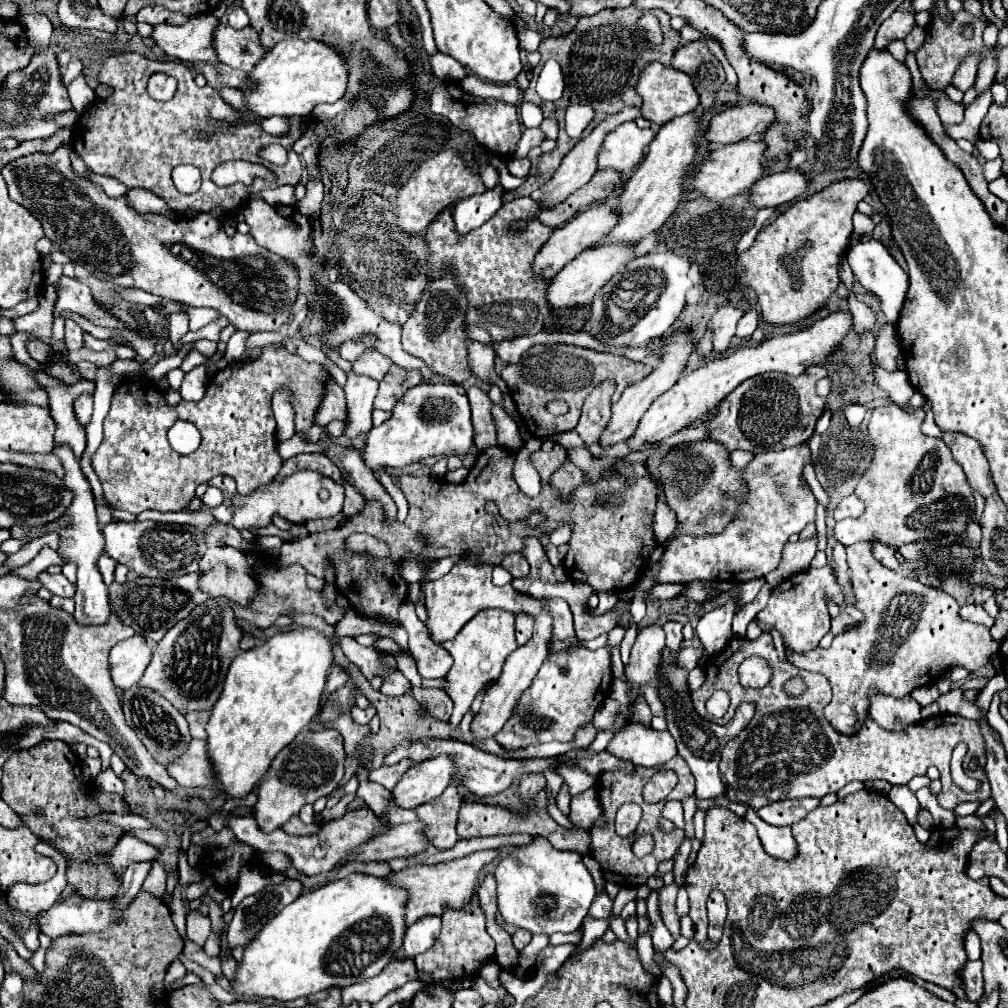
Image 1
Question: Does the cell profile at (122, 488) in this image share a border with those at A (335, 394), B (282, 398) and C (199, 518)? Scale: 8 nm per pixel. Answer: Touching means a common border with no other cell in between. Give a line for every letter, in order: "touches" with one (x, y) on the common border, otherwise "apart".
A: touches (320, 401)
B: touches (272, 407)
C: touches (162, 511)

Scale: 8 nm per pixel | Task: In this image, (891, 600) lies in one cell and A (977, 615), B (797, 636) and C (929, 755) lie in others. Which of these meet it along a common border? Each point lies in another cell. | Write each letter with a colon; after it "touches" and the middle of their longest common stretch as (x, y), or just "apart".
A: touches (972, 621)
B: touches (804, 652)
C: touches (830, 700)

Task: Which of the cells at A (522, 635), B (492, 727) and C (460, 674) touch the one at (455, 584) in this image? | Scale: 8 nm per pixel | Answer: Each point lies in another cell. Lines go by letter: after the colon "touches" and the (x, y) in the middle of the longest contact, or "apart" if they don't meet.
A: touches (526, 614)
B: touches (551, 619)
C: touches (475, 615)

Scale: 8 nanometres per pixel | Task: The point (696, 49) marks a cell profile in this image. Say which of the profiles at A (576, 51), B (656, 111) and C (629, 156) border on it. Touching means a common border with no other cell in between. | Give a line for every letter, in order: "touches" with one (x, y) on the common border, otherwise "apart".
A: touches (673, 54)
B: touches (688, 76)
C: apart

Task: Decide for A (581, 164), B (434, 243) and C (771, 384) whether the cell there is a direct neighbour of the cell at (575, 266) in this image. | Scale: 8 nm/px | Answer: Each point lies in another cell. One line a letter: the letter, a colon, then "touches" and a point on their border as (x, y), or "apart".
A: apart
B: touches (563, 308)
C: apart

